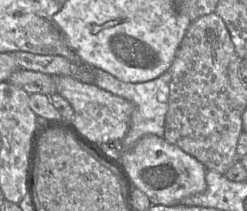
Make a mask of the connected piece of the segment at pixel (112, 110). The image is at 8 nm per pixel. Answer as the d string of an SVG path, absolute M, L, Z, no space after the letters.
M53 76L56 79L57 93L72 106L74 116L68 120L84 137L98 145L111 140L122 140L130 127L133 105L120 96L101 89L95 84L83 83L72 76Z

